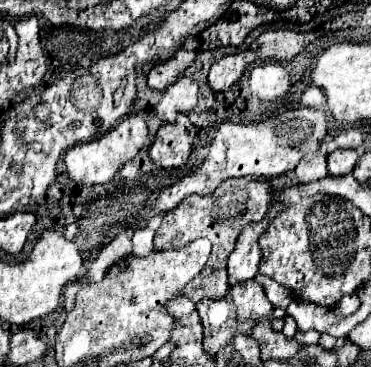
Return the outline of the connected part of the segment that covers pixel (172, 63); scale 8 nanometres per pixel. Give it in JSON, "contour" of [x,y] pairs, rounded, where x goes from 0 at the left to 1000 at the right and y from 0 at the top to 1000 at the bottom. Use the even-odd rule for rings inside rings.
{"contour":[[[507,104],[491,131],[453,158],[447,169],[420,174],[404,196],[399,196],[399,234],[415,245],[442,245],[453,229],[464,229],[507,180],[518,180],[518,169],[534,153],[534,125],[539,109],[534,104]]]}

